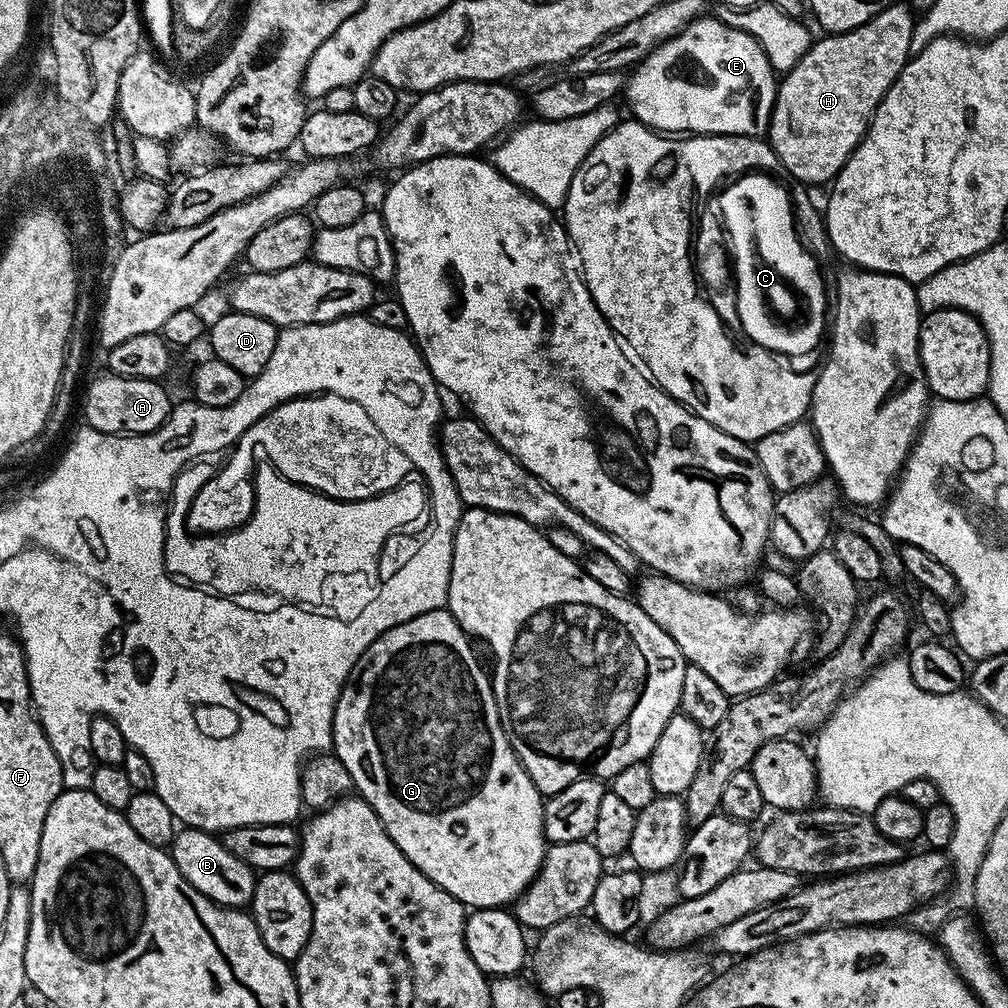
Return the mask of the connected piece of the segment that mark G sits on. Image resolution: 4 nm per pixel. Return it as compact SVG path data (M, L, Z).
M447 607L418 614L390 630L386 630L358 658L354 670L344 683L332 719L332 748L334 754L346 766L355 791L361 800L378 814L386 834L406 854L406 858L426 878L430 878L442 890L446 890L469 909L503 908L511 905L528 889L530 882L538 874L544 861L546 841L544 839L544 802L545 797L534 786L530 774L520 764L516 751L508 740L508 731L500 720L498 706L494 698L492 682L486 668L480 665L476 652L472 649L473 641L460 623L452 617Z

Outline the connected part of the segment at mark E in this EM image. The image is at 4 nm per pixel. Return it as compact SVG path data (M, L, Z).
M705 14L635 65L627 77L622 96L628 99L628 108L632 111L629 113L635 119L661 134L763 137L772 117L777 87L777 73L772 71L756 39L722 23L715 15Z

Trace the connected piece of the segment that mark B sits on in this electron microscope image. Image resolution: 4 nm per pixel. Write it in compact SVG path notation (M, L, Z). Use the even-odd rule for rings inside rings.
M181 827L170 845L170 855L174 866L206 898L222 908L244 910L251 905L256 889L257 873L242 858L234 858L230 850L226 850L223 839L201 828Z

